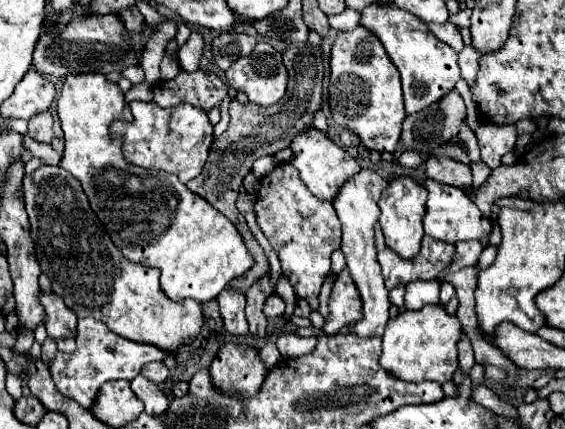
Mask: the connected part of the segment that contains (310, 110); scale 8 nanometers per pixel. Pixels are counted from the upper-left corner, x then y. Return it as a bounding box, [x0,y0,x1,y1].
[186,43,324,291]

